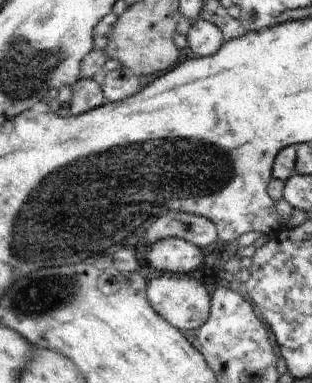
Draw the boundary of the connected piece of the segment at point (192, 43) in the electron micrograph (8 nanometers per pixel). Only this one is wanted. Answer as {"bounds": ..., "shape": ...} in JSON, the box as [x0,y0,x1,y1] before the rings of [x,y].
{"bounds":[185,20,224,57],"shape":[[[197,20],[192,23],[185,35],[187,47],[196,56],[206,57],[217,52],[224,41],[221,30],[214,23]]]}

